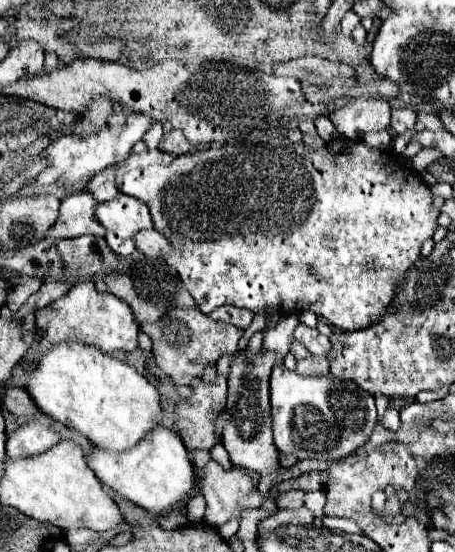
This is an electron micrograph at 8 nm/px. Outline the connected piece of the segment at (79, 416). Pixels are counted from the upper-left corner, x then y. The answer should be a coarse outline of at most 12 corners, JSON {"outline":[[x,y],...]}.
{"outline":[[63,342],[25,390],[49,418],[123,452],[161,416],[157,388]]}

